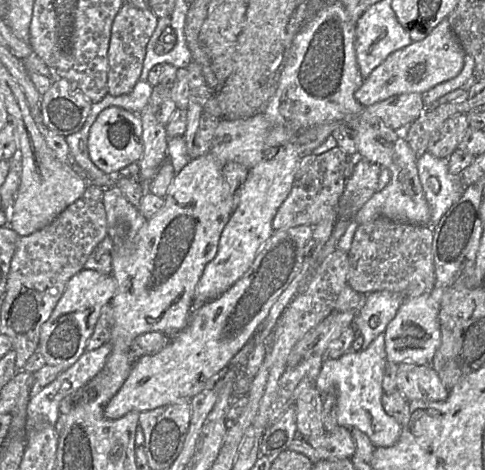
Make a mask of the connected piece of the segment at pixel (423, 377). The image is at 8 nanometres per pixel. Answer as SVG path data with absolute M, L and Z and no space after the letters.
M402 362L398 365L397 389L409 400L429 402L444 401L449 395L447 388L431 365Z

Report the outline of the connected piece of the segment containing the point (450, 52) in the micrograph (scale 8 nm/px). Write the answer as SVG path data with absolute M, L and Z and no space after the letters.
M443 19L420 41L390 53L362 82L355 99L368 107L402 93L425 93L432 87L454 78L462 69L465 52L452 32L448 19Z

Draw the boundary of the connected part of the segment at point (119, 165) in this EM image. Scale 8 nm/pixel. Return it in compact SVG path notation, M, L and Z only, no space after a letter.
M111 106L103 110L95 122L93 123L88 138L88 152L91 161L99 168L102 172L107 175L119 175L119 171L126 166L139 162L143 154L143 127L142 121L138 114L125 110L117 106Z

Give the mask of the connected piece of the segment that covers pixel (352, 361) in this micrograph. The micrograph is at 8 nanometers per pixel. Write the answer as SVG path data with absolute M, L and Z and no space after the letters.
M381 333L366 349L350 350L339 358L324 357L315 381L315 386L321 394L335 393L339 426L361 430L375 447L395 445L402 431L402 425L389 416L382 405L382 381L386 363L385 335Z

